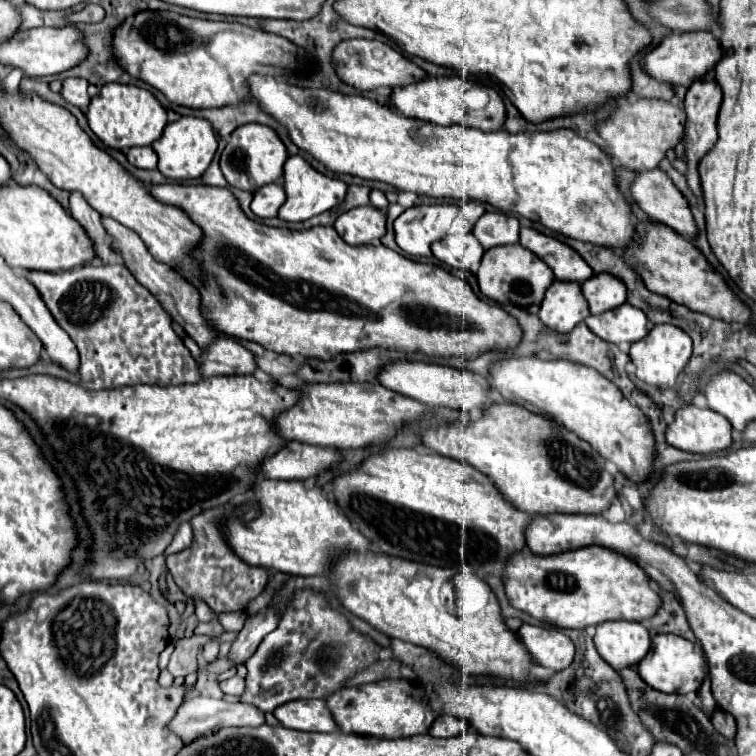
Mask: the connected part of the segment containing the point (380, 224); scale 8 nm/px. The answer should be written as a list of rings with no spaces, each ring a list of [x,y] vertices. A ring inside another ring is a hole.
[[[358,206],[338,216],[336,232],[352,246],[378,244],[386,234],[386,214],[374,206]]]

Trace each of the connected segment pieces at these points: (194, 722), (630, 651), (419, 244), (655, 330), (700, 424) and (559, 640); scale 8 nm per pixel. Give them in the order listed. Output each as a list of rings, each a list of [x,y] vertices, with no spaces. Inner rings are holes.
[[[186,696],[184,702],[180,704],[176,716],[168,722],[170,732],[174,732],[184,744],[190,744],[194,738],[206,736],[208,732],[220,730],[220,728],[228,728],[228,726],[260,726],[264,724],[264,712],[260,712],[258,708],[250,706],[250,704],[230,704],[224,700],[214,700],[214,698],[206,698],[206,696]]]
[[[602,622],[596,626],[594,646],[612,668],[626,668],[638,664],[648,654],[650,634],[642,622]]]
[[[454,204],[412,206],[394,220],[396,244],[412,256],[432,256],[430,244],[444,238],[458,214]]]
[[[674,324],[652,326],[648,336],[642,338],[640,342],[634,342],[630,348],[630,360],[636,366],[636,378],[656,388],[674,388],[690,356],[692,356],[692,338]]]
[[[686,404],[666,428],[666,442],[694,454],[716,454],[732,442],[732,424],[714,410]]]
[[[522,624],[518,630],[518,638],[522,640],[536,664],[546,666],[554,672],[570,666],[570,660],[574,658],[572,640],[556,628]]]

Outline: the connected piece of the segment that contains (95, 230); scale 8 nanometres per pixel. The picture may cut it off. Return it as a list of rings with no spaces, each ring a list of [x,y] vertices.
[[[72,192],[72,196],[70,196],[70,214],[72,214],[74,220],[86,230],[86,234],[88,234],[90,240],[94,242],[96,256],[98,256],[104,264],[108,264],[108,262],[110,262],[110,256],[114,254],[114,250],[112,250],[112,246],[110,246],[106,228],[102,226],[100,214],[98,214],[98,212],[84,200],[84,196],[78,194],[78,192]]]

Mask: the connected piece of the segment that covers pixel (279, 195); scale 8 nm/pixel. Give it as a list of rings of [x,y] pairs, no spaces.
[[[274,182],[274,184],[266,184],[254,192],[254,200],[252,200],[250,208],[260,218],[274,218],[284,200],[286,200],[284,188]]]

